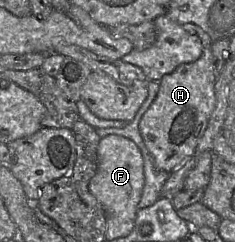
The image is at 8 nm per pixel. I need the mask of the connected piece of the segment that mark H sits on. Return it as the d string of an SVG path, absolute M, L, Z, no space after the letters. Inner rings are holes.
M207 47L198 60L179 65L159 81L157 96L139 122L141 136L158 169L170 173L195 154L196 147L215 108L215 83L217 78L218 76L216 76L214 70L213 53L211 47Z

